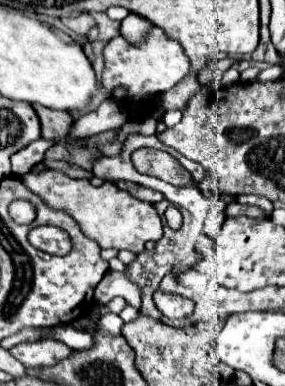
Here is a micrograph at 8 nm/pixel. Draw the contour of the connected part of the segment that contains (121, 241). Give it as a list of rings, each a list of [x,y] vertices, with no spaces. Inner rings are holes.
[[[61,171],[27,173],[21,179],[33,193],[43,197],[47,205],[53,205],[53,209],[65,209],[79,223],[81,231],[97,241],[101,249],[115,247],[141,253],[147,241],[157,241],[163,235],[163,223],[155,207],[121,191],[115,183],[105,181],[101,187],[93,187],[89,179],[71,179]]]

